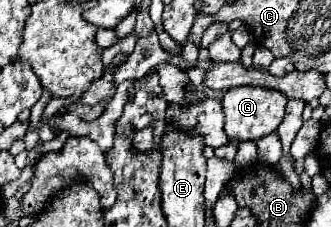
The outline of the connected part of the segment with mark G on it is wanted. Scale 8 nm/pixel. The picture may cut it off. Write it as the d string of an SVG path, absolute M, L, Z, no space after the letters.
M237 86L225 92L221 104L225 112L225 134L231 140L245 142L245 140L259 140L277 130L285 114L287 98L277 90L269 90L261 86Z

